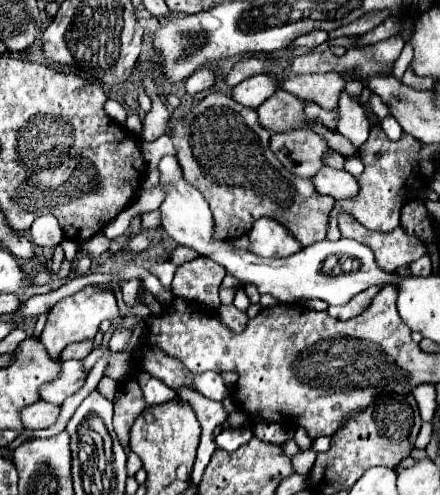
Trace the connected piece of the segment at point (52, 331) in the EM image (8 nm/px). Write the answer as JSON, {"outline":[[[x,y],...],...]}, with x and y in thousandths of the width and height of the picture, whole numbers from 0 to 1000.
{"outline":[[[193,578],[189,586],[180,586],[180,594],[134,606],[111,626],[107,655],[102,655],[102,667],[98,667],[89,687],[102,699],[102,707],[111,711],[111,719],[120,727],[134,727],[143,703],[152,703],[157,695],[184,691],[193,683],[216,683],[216,675],[225,671],[225,659],[230,659],[234,646],[252,646],[257,655],[275,651],[275,642],[266,638],[261,594],[257,590],[239,590],[239,586],[220,586],[216,578]]]}

